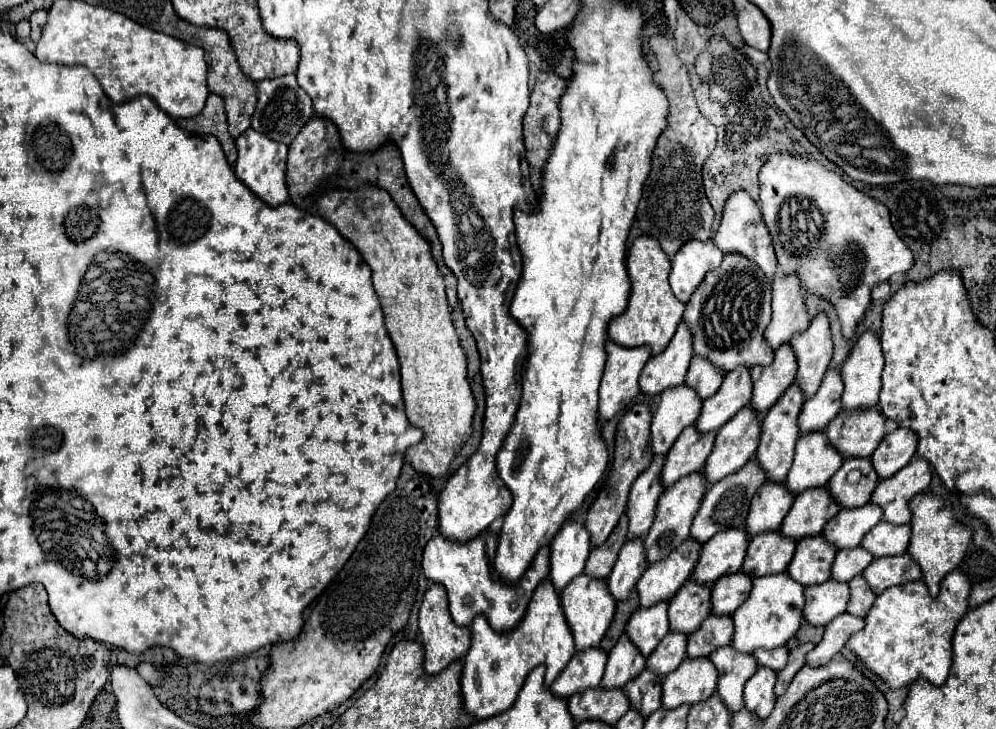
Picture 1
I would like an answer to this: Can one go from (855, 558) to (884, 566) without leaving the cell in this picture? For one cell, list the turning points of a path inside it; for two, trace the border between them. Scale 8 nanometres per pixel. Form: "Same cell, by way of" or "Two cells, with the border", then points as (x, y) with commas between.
Two cells, with the border (863, 574), (864, 570), (871, 564), (871, 561), (873, 561), (874, 558)

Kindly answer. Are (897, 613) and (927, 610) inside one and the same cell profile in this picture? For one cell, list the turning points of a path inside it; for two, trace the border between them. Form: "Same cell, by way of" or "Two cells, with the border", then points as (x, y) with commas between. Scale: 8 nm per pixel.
Same cell, by way of (922, 619)

